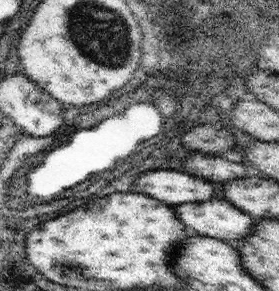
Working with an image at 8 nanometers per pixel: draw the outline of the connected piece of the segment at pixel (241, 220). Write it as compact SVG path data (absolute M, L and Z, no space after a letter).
M203 200L174 205L176 214L186 228L202 236L226 240L228 245L240 244L238 240L252 232L254 220L238 210L227 200Z

